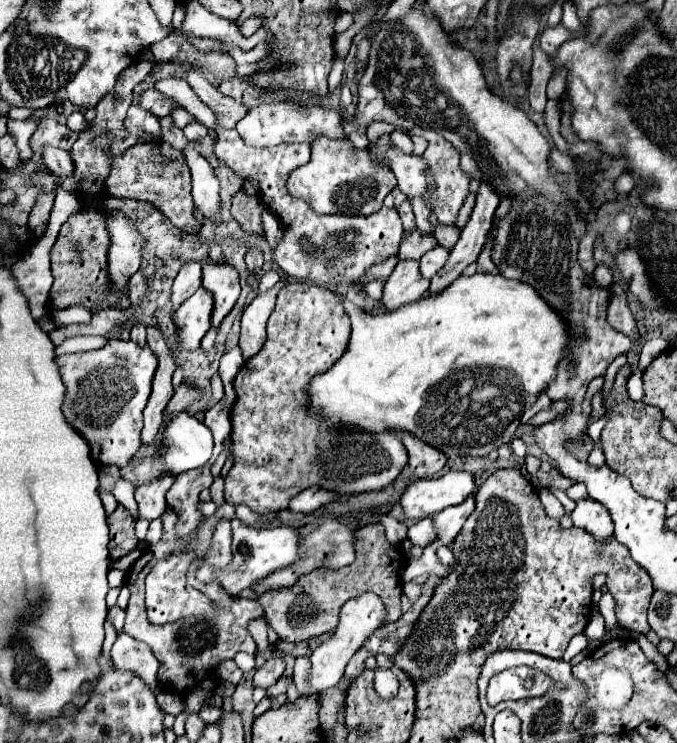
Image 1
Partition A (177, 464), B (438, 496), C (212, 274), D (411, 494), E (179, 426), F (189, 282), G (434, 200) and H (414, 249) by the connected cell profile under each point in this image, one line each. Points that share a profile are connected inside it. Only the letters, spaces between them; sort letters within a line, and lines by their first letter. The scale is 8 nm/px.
A E
B D
C
F
G
H

